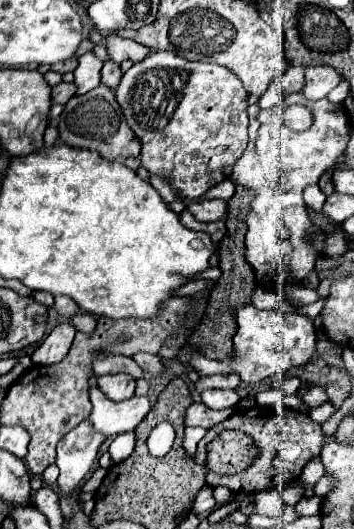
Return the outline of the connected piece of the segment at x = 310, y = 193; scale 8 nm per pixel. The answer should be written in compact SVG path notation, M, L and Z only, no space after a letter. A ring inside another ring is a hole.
M308 186L308 188L304 190L304 202L306 202L306 206L312 208L316 214L320 214L320 218L328 220L328 216L326 216L324 210L322 210L324 200L326 200L326 196L322 194L322 190L320 190L318 186Z

